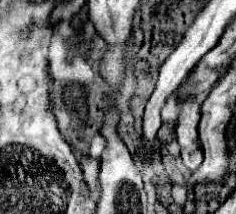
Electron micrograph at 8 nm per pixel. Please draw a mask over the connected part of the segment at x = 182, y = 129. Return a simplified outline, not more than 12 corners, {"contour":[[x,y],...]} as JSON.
{"contour":[[179,101],[175,127],[183,165],[201,165],[199,101]]}

